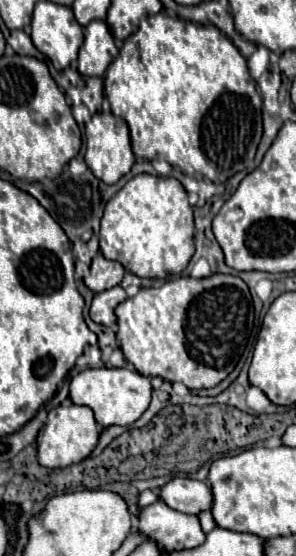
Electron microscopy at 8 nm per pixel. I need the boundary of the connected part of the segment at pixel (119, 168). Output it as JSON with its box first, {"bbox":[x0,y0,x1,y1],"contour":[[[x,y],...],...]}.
{"bbox":[86,112,134,184],"contour":[[[96,112],[90,122],[86,122],[86,164],[92,170],[92,174],[102,180],[104,184],[116,184],[124,174],[130,172],[134,164],[134,154],[130,148],[130,134],[128,124],[116,118],[114,114]]]}

